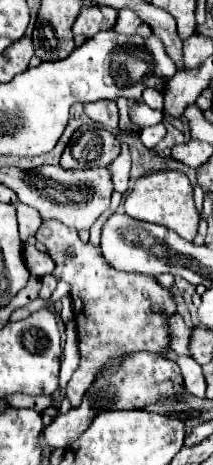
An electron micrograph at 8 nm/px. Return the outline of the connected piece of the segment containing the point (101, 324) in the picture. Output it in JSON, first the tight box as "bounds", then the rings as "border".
{"bounds":[35,220,177,406],"border":[[[57,220],[43,222],[35,238],[45,246],[45,252],[55,262],[55,270],[51,274],[71,286],[69,296],[73,300],[81,354],[79,368],[73,372],[65,390],[71,406],[81,404],[81,396],[95,380],[93,372],[97,372],[97,368],[101,368],[101,364],[105,364],[117,348],[129,348],[129,352],[169,352],[169,316],[177,314],[171,290],[163,288],[151,276],[117,272],[103,260],[97,246],[91,242],[81,242],[75,228],[69,228]]]}

